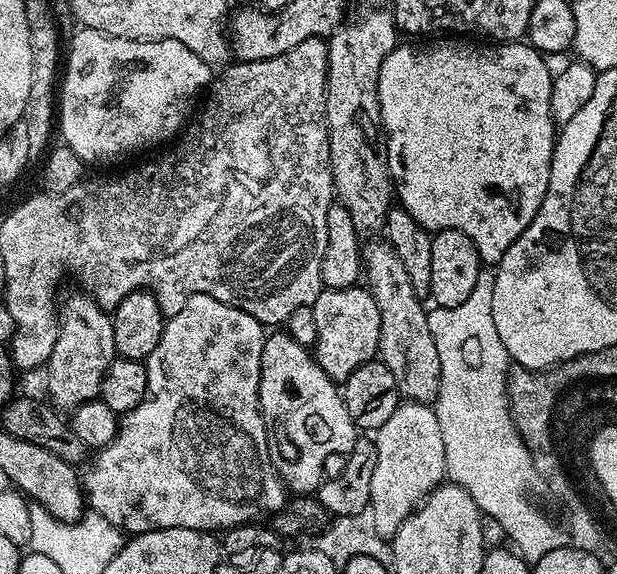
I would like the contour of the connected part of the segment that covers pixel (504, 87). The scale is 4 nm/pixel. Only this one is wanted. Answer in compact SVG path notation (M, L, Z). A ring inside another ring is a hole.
M523 40L502 44L483 44L487 46L470 46L470 41L439 42L436 46L403 46L396 45L389 56L381 64L379 73L379 111L381 112L382 131L387 143L387 163L391 169L391 180L398 205L404 206L429 232L441 230L460 230L473 240L479 253L479 261L483 264L497 264L505 256L505 252L529 228L533 216L541 208L545 200L545 192L549 188L551 161L557 145L557 123L551 117L550 90L552 79L549 68L543 63L544 55L534 46Z

